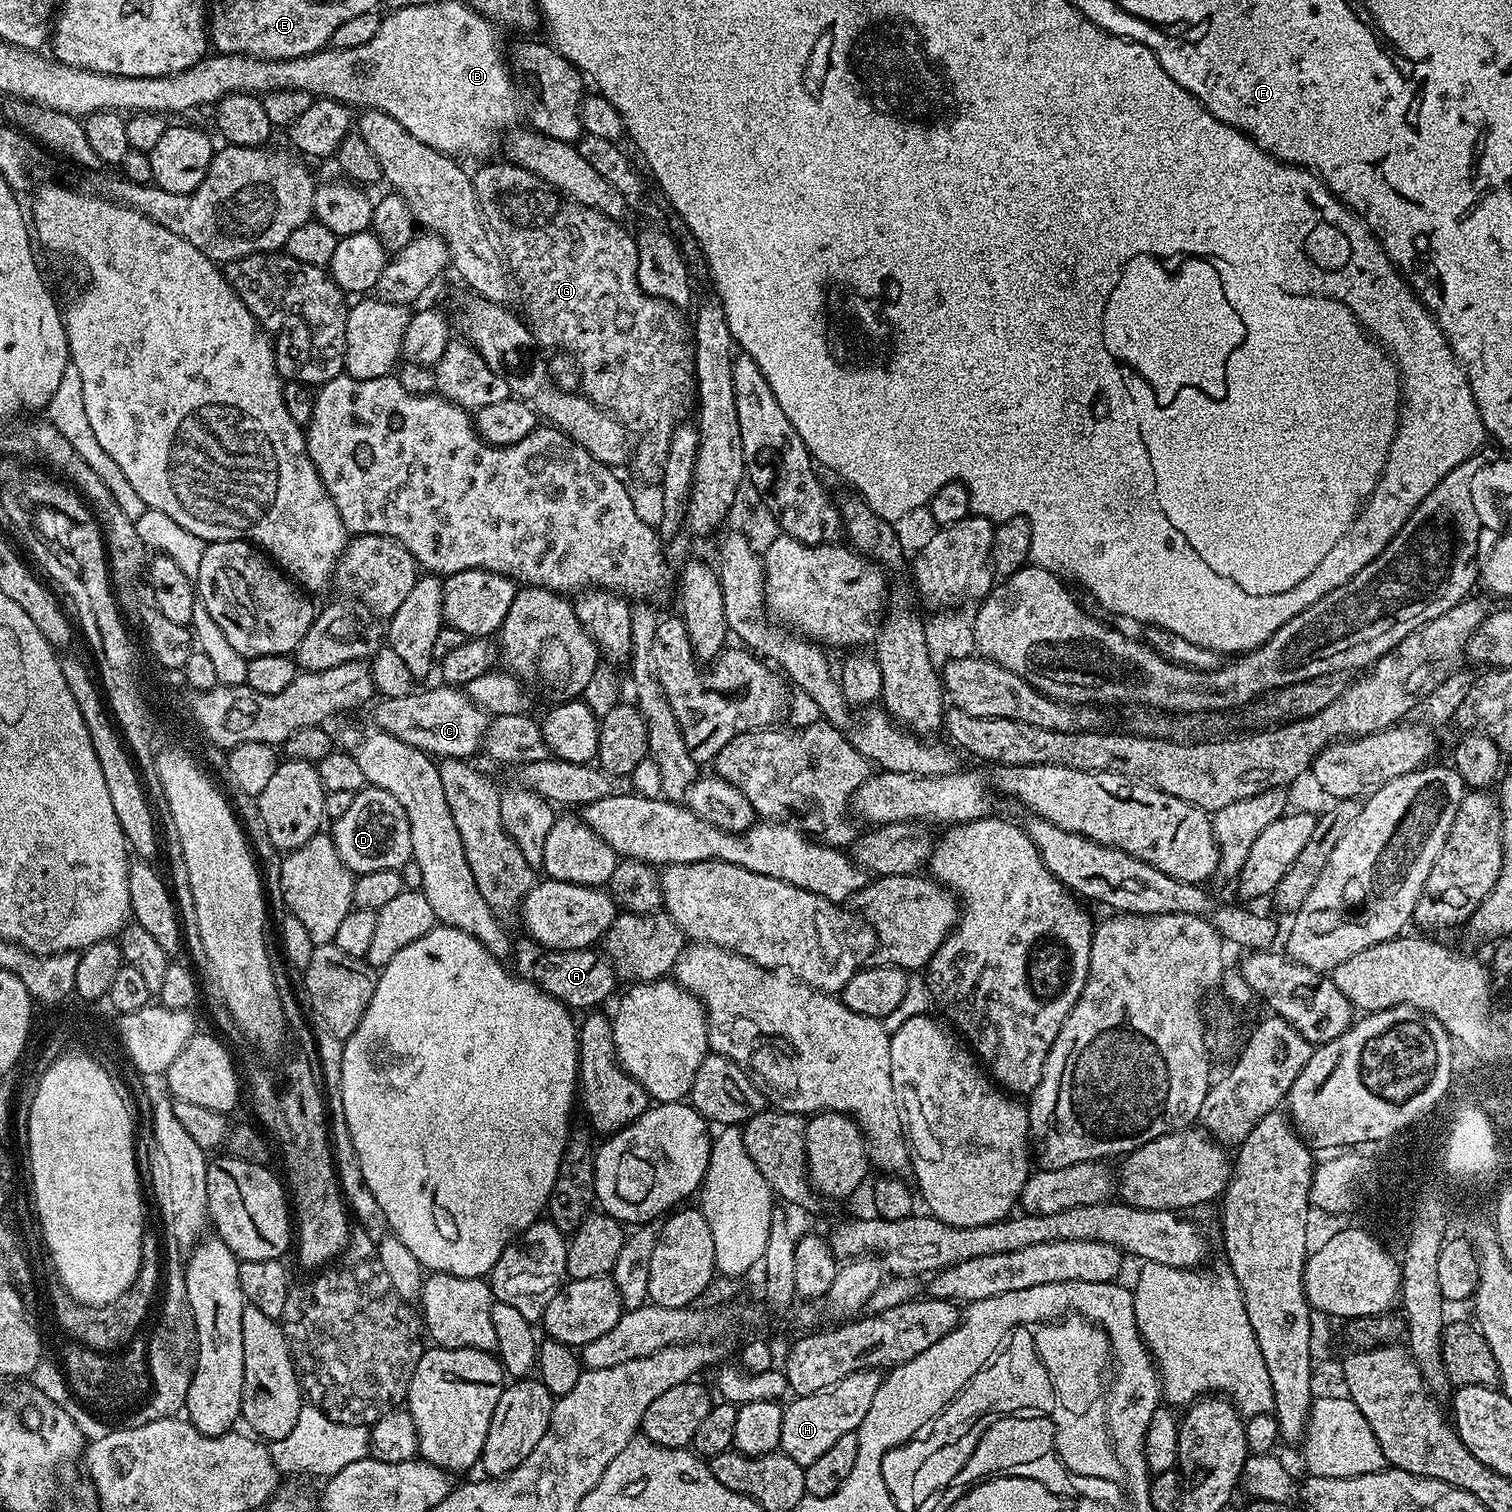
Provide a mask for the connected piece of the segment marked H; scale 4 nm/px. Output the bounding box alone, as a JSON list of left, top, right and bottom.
[779,1368,881,1465]

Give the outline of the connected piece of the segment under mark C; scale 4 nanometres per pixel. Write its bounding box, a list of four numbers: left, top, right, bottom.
[375,686,489,760]

